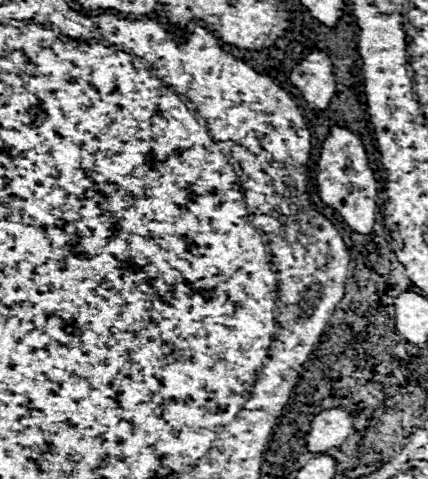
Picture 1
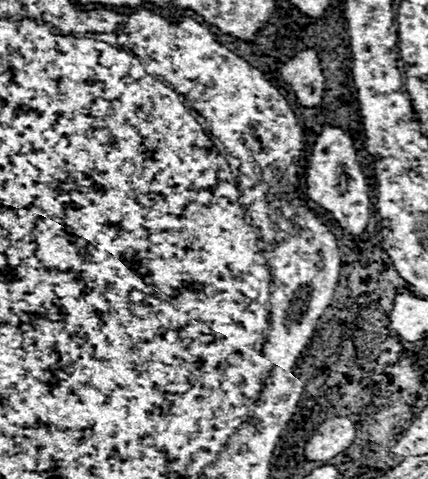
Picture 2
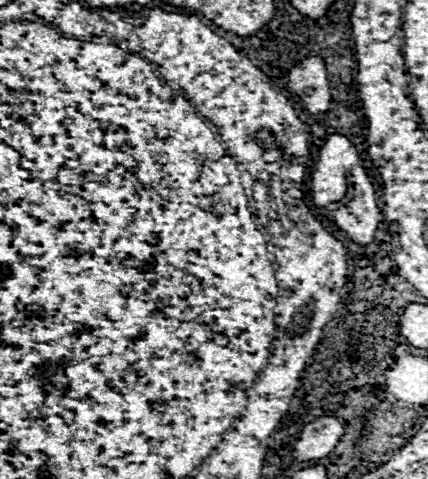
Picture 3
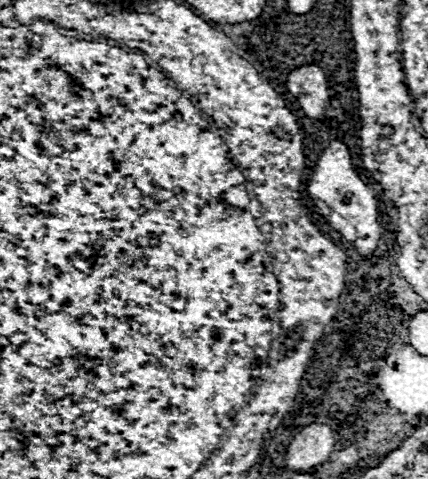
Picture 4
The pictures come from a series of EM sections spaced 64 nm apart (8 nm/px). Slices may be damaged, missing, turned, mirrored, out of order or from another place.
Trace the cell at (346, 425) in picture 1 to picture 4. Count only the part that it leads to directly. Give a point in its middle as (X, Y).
(314, 445)

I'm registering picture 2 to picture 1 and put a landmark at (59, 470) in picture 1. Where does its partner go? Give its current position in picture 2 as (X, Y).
(66, 474)

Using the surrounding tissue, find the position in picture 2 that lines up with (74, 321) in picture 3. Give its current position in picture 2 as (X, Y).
(81, 325)

